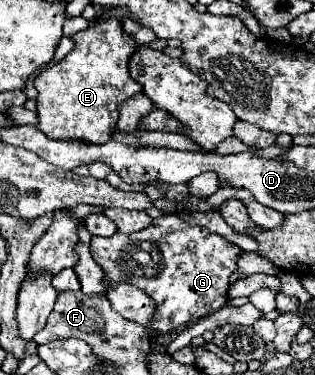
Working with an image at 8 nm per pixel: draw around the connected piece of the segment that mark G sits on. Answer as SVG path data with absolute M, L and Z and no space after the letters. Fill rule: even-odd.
M164 214L154 220L153 225L156 224L156 236L152 228L144 228L134 234L116 232L110 238L92 238L90 252L106 272L106 282L126 280L152 298L156 308L152 332L166 334L226 306L230 276L238 270L236 260L242 250L204 226L184 222L177 214ZM138 250L142 250L142 260L134 260Z

